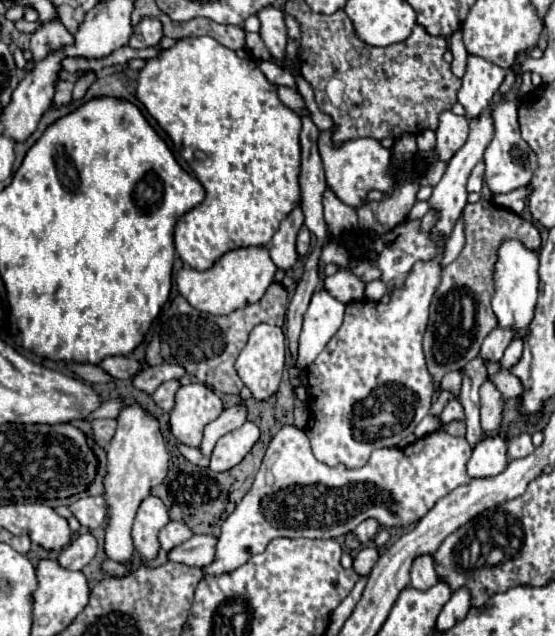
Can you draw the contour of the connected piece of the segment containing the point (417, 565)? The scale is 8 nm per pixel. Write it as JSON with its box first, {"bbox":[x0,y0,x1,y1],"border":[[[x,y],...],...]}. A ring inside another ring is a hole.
{"bbox":[410,555,438,591],"border":[[[422,555],[418,557],[414,563],[412,563],[412,571],[410,571],[410,577],[412,577],[412,587],[418,589],[418,591],[428,591],[428,587],[434,587],[438,583],[438,575],[434,571],[434,565],[432,565],[432,557],[430,555]]]}

